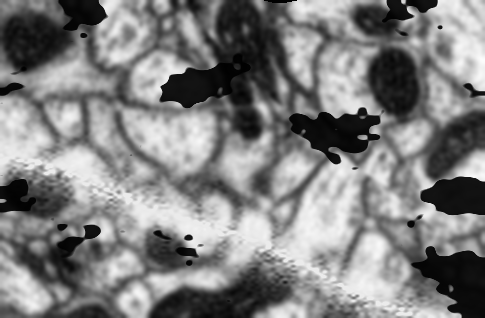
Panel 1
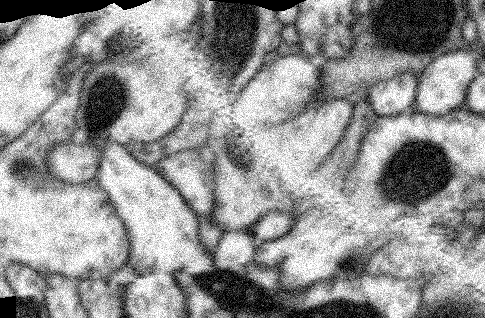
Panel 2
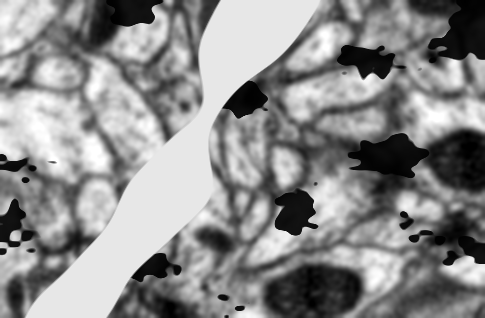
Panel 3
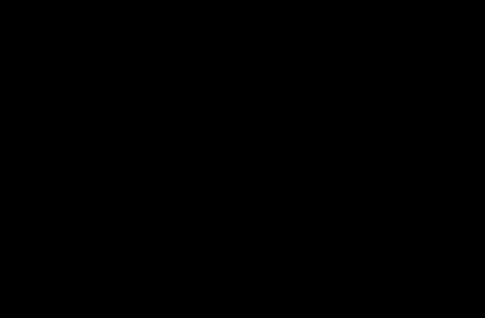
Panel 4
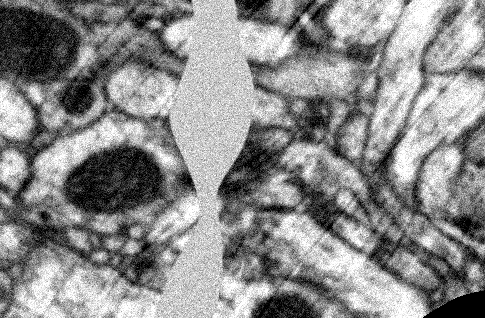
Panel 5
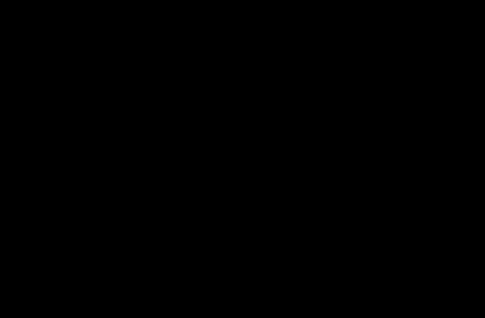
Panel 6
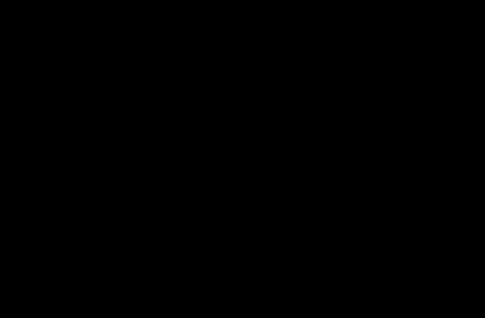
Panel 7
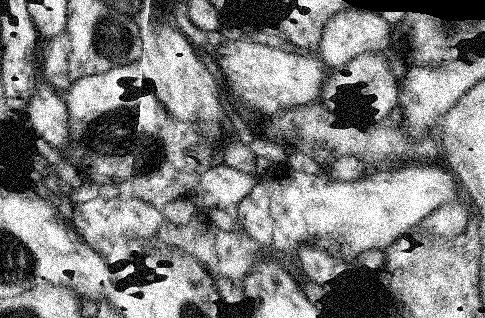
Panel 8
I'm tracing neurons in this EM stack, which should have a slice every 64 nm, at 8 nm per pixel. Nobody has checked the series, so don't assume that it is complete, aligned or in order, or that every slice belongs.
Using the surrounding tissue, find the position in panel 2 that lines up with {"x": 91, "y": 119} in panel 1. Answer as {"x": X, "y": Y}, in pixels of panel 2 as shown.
{"x": 371, "y": 104}

